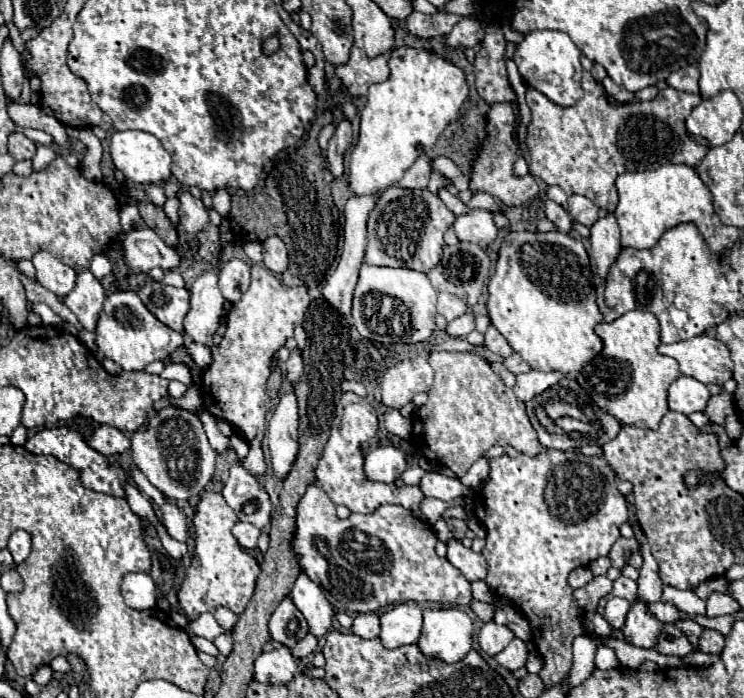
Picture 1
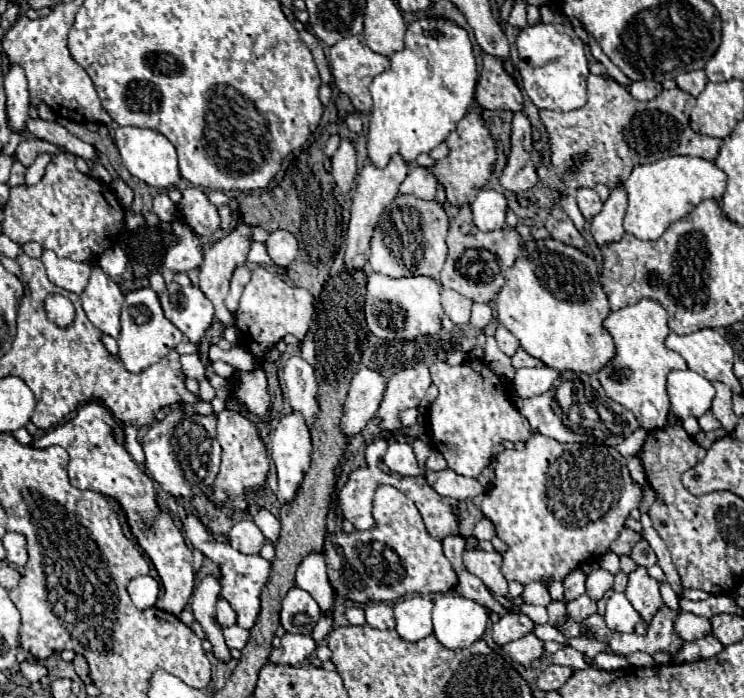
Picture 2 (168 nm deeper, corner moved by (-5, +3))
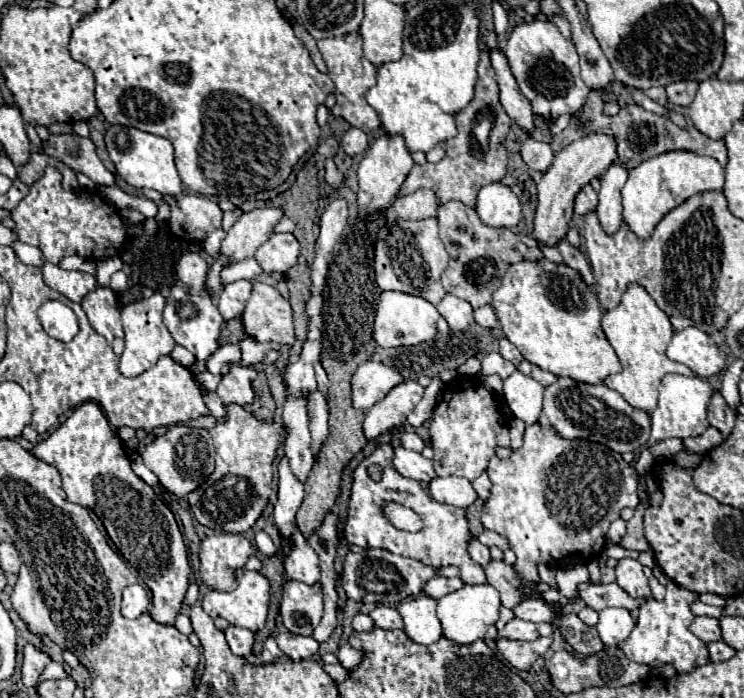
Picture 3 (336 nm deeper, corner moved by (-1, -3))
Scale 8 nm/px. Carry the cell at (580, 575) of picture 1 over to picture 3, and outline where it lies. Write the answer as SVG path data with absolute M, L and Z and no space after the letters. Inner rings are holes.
M524 600L516 608L512 608L514 618L530 620L530 622L552 622L556 610L548 606L544 600Z

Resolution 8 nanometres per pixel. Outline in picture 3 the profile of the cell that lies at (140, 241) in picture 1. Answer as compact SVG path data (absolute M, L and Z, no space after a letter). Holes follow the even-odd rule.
M184 254L178 264L176 264L178 280L184 282L186 286L198 290L198 292L208 292L206 290L206 274L208 274L208 262L200 254Z

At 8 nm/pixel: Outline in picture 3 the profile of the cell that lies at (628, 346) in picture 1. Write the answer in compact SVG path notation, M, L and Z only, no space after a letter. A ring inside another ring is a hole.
M636 282L628 284L626 292L622 294L620 304L614 310L608 310L602 318L602 330L616 350L616 356L622 362L622 372L616 376L608 376L604 384L624 396L624 400L634 406L642 408L646 412L652 412L656 408L658 400L658 384L668 372L678 372L684 376L690 376L692 370L680 362L674 362L666 356L666 346L672 340L674 328L668 320L668 316L656 306L656 302L650 298L650 294Z

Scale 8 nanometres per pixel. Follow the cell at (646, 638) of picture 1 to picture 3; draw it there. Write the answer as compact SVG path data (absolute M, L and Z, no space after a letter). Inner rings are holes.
M622 558L616 566L616 582L630 596L650 596L648 578L642 572L642 564L634 558Z

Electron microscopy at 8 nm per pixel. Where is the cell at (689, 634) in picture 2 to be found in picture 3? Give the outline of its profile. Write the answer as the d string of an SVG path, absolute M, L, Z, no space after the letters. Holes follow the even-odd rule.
M698 616L694 618L690 630L702 640L702 642L716 642L722 638L722 630L720 630L720 622L718 618L710 618L710 616Z

